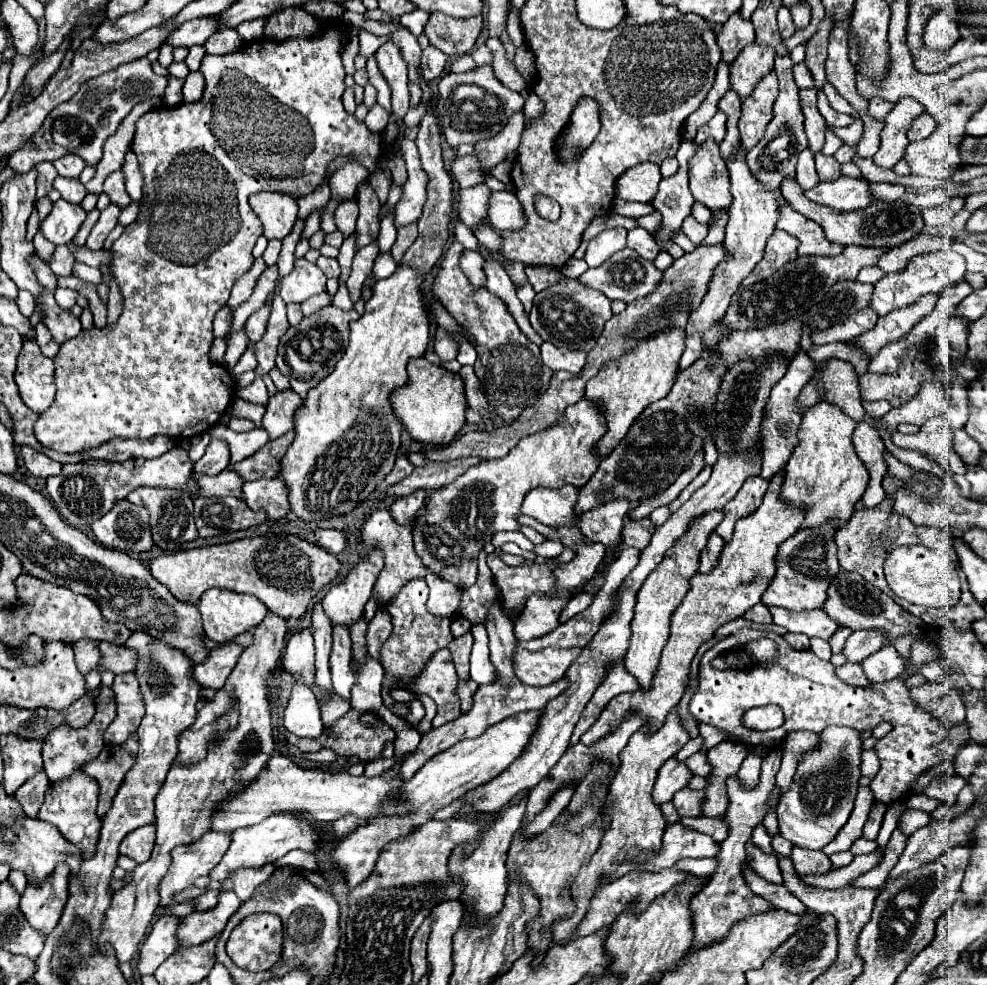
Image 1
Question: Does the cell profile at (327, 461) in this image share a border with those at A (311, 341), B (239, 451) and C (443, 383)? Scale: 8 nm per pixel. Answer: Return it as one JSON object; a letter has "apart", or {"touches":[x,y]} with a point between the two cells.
{"A":{"touches":[338,360]},"B":"apart","C":{"touches":[400,386]}}

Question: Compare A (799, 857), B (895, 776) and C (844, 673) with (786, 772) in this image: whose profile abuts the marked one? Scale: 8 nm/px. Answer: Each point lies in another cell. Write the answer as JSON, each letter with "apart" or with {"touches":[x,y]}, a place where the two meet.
{"A":"apart","B":{"touches":[799,730]},"C":"apart"}

